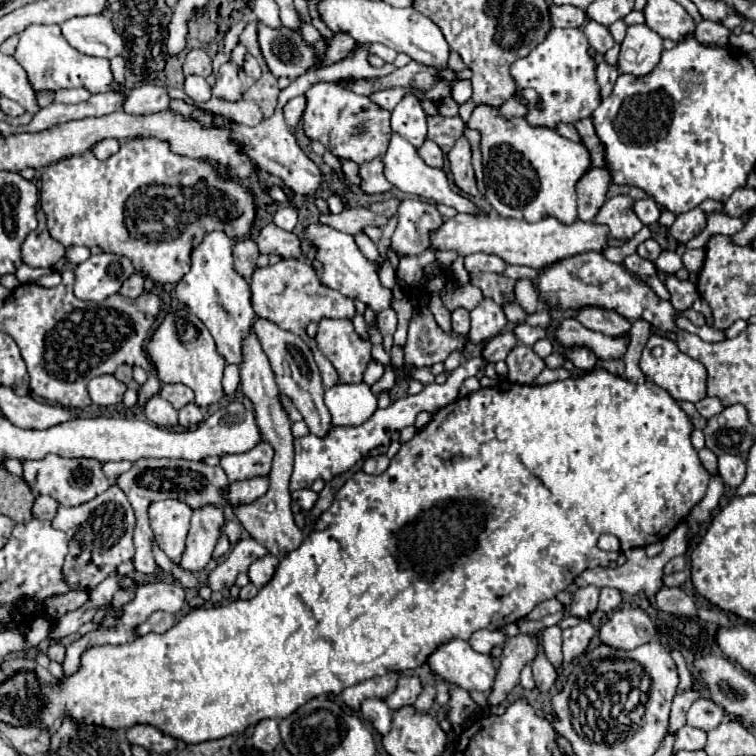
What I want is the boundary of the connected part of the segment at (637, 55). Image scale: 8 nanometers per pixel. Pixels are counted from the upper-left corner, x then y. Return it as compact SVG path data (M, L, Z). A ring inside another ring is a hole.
M631 25L621 43L617 67L621 69L621 73L635 77L649 75L659 63L663 51L661 43L663 39L647 25Z

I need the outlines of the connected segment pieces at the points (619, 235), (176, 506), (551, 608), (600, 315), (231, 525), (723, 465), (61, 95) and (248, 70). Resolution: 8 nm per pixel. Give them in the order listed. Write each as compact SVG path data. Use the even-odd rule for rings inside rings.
M615 195L613 199L607 199L593 223L605 223L609 227L609 237L613 239L631 239L643 227L633 211L633 203L635 199L629 195Z
M173 499L153 503L149 507L149 521L157 545L173 563L181 561L181 553L185 549L185 535L189 531L191 511L185 503L177 503Z
M547 599L547 601L539 603L539 605L527 615L527 619L543 619L545 615L557 613L557 611L561 611L561 609L563 609L563 605L561 605L557 599Z
M583 307L577 319L593 331L601 331L607 337L623 337L631 329L631 321L617 315L615 311L601 309L601 307Z
M227 521L227 525L225 525L225 535L227 535L229 543L235 545L235 543L241 539L241 535L243 535L241 523L239 523L239 521Z
M719 455L719 475L731 487L737 487L745 477L745 463L735 455Z
M61 89L55 93L55 103L83 103L91 97L85 89Z
M245 55L243 71L245 71L245 75L249 75L253 79L259 79L261 77L261 67L259 67L259 63L257 63L257 59L253 55Z

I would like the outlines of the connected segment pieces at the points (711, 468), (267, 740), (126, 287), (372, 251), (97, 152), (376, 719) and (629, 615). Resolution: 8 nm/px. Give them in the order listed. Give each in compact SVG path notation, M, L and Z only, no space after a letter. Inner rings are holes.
M703 447L703 449L699 451L699 459L701 459L703 467L705 467L711 475L717 475L717 457L715 457L715 453L713 453L709 447Z
M263 719L263 721L259 721L255 725L255 729L253 729L251 741L253 741L253 747L257 747L261 751L273 751L281 743L277 721L275 719Z
M133 273L133 275L123 283L123 287L121 287L119 293L125 295L125 297L131 297L131 299L139 297L139 295L143 293L143 275Z
M361 231L361 233L357 233L355 235L355 243L357 243L357 247L361 249L361 253L369 259L369 261L373 261L373 263L377 263L377 265L381 265L381 257L379 257L379 251L377 251L377 245Z
M103 139L103 141L99 141L99 143L93 147L93 155L95 155L97 159L107 159L109 155L113 155L113 153L117 153L117 151L119 151L117 139Z
M365 699L361 703L361 715L363 719L371 721L381 735L385 735L391 729L391 711L383 699Z
M641 607L617 609L599 631L601 643L613 649L635 649L655 637L655 623Z

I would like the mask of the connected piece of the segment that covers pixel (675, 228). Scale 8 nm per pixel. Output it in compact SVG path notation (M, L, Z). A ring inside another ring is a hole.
M695 207L687 213L677 215L677 219L675 219L675 223L671 225L669 231L679 243L687 243L689 239L693 239L695 235L699 235L703 231L705 223L707 223L705 211L701 207Z

